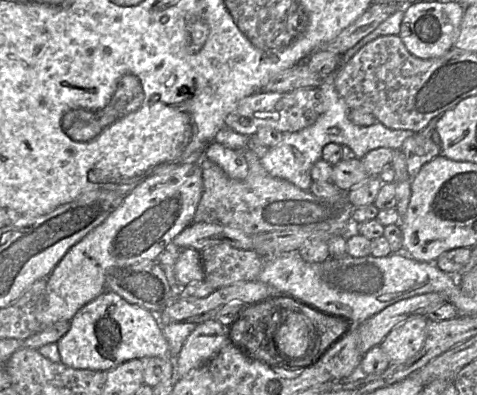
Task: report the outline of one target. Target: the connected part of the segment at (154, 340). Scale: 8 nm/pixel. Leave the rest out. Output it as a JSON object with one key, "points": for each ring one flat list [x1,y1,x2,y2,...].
{"points":[[105,290,94,300,84,305,72,318,70,330,58,341,61,361,70,368,103,372,135,358,160,357,175,361,175,358,170,354,162,326,158,315,137,304,127,302,115,292]]}

